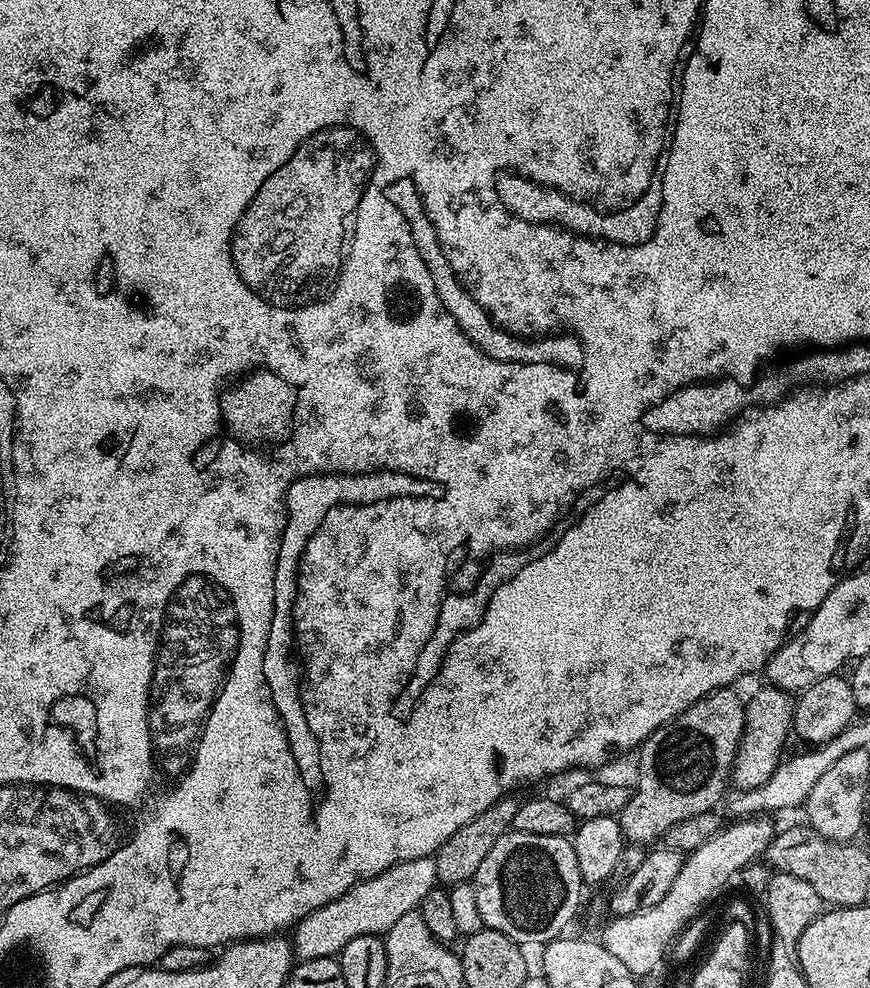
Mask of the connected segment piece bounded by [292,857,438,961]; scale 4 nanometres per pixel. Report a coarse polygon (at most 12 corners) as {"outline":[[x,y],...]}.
{"outline":[[433,857],[401,860],[295,925],[295,957],[337,957],[385,935],[437,885]]}

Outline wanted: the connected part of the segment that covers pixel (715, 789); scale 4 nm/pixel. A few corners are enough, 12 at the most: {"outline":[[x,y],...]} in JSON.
{"outline":[[702,697],[640,745],[618,817],[651,845],[729,787],[745,701]]}

